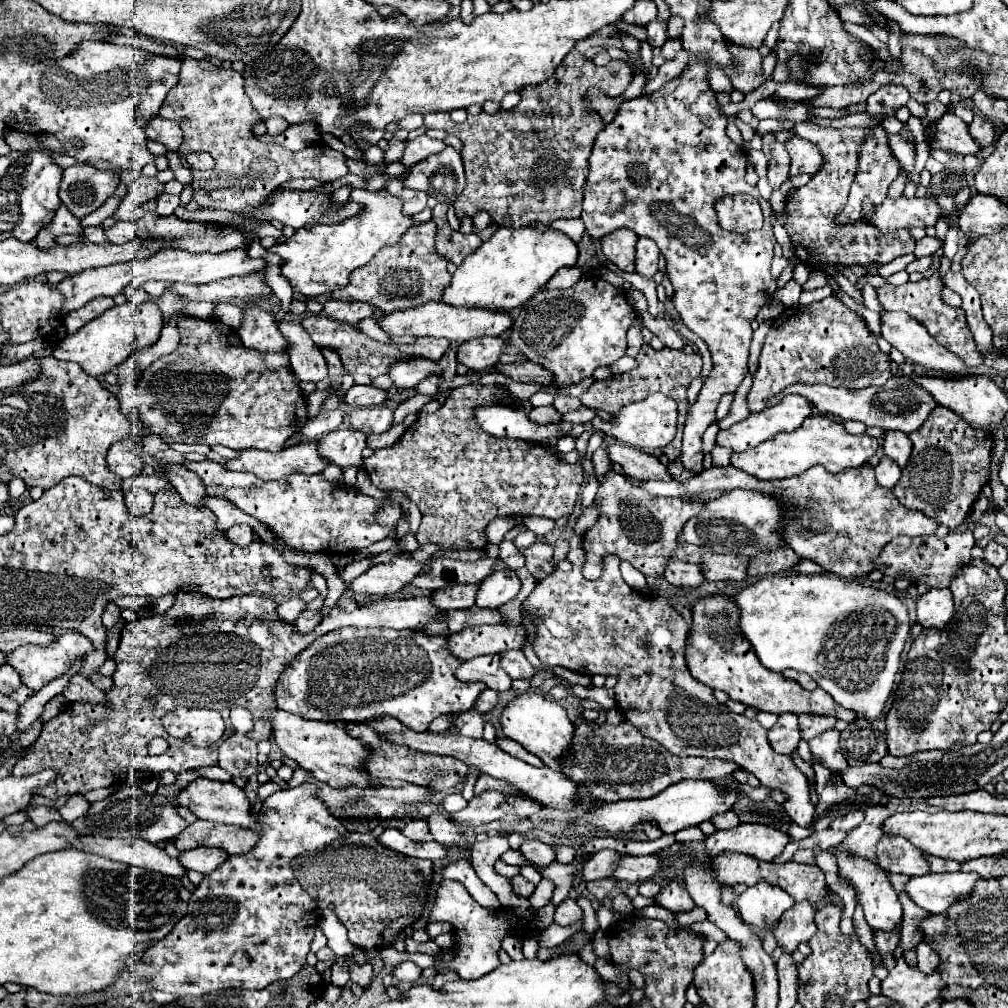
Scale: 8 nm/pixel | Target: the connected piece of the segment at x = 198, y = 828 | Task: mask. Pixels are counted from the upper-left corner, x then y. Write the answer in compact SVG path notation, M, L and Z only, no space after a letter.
M198 820L194 826L186 828L176 838L176 848L180 852L198 846L222 848L228 854L246 854L258 842L258 832L248 828L234 828L232 824L210 824Z

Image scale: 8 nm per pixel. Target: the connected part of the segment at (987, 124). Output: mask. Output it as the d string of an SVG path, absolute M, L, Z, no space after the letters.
M978 114L970 124L970 134L982 144L982 148L988 148L996 140L996 126L990 118Z

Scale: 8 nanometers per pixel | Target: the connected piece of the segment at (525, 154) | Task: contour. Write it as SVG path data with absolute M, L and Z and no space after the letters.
M574 50L564 56L550 80L544 80L538 88L522 88L520 102L514 108L490 116L490 124L476 128L476 136L464 142L466 188L454 202L458 218L486 210L492 220L506 228L524 228L534 220L580 218L588 158L594 136L604 126L596 110L580 98L586 84L580 78L568 80L566 76L610 76L610 92L624 92L634 72L624 60L596 66Z

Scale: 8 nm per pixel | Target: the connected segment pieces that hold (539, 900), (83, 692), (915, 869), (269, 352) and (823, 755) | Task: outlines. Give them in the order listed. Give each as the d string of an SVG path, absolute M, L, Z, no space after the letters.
M544 878L544 880L540 880L540 884L534 888L534 892L532 892L532 896L530 896L530 904L532 904L534 908L542 908L542 906L546 906L546 904L550 902L552 894L554 894L554 882Z
M74 674L66 686L66 690L62 692L66 700L76 702L76 700L86 700L92 704L104 704L106 702L106 694L102 690L96 690L94 684L90 684L84 676Z
M882 836L878 842L878 864L884 870L906 876L922 876L930 872L930 864L924 860L922 852L918 852L918 848L910 846L910 842L900 836Z
M246 302L244 324L238 330L238 336L246 348L262 352L268 368L278 370L290 366L286 354L290 340L286 340L286 336L278 332L278 322L274 320L274 316L260 310L256 302Z
M838 730L822 732L822 736L814 736L814 740L810 740L808 744L810 744L812 754L822 760L822 766L830 768L832 772L840 772L848 768L840 752L840 732Z

